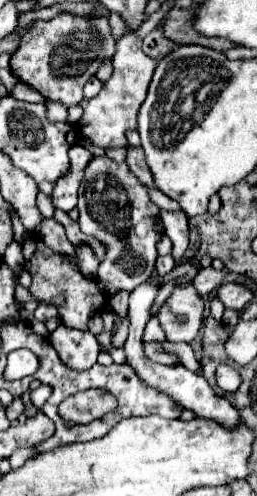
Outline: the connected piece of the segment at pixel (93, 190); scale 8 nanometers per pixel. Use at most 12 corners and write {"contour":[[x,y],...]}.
{"contour":[[90,160],[80,230],[106,248],[98,280],[152,276],[160,208],[124,162]]}

